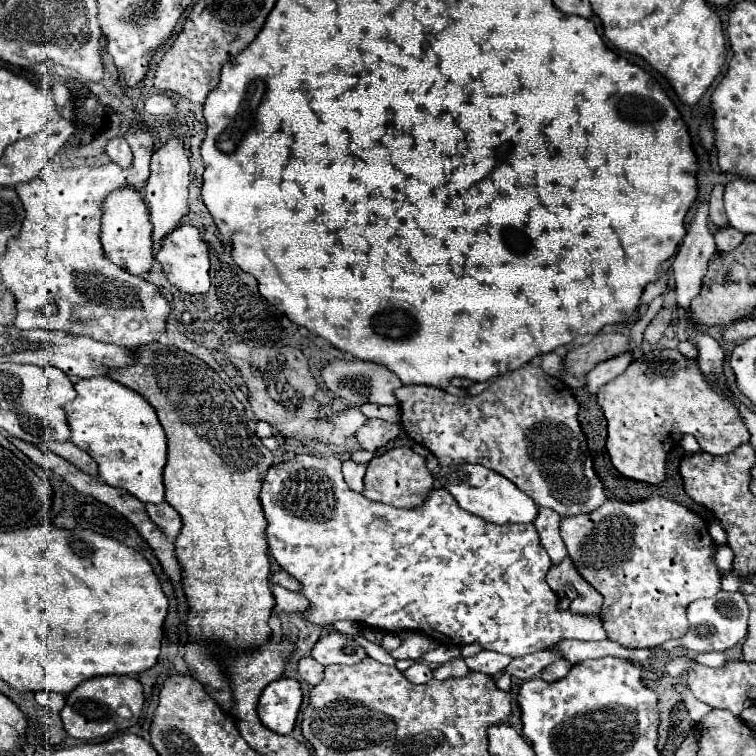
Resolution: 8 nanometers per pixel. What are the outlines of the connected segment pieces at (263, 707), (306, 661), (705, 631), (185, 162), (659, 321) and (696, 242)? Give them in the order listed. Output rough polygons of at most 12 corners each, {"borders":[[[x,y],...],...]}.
{"borders":[[[295,679],[269,683],[259,697],[261,723],[289,735],[301,689]],[[313,657],[297,663],[297,673],[311,687],[321,683],[323,669]],[[719,591],[687,607],[689,631],[654,649],[725,651],[747,635],[745,597]],[[181,135],[151,157],[145,199],[159,243],[187,217],[189,157]],[[663,309],[647,325],[643,339],[657,343],[673,319],[671,309]],[[697,205],[673,259],[677,305],[685,311],[701,291],[717,253],[707,217]]]}

